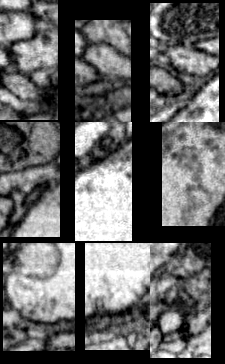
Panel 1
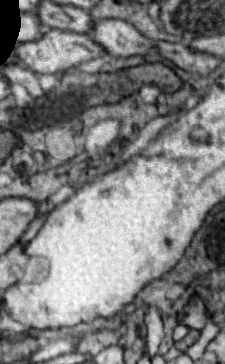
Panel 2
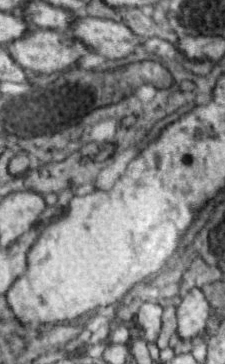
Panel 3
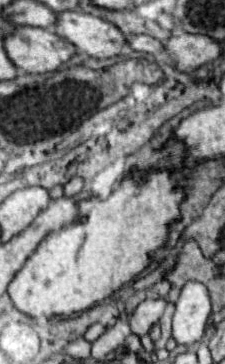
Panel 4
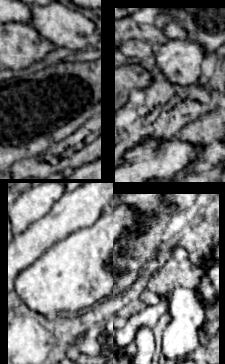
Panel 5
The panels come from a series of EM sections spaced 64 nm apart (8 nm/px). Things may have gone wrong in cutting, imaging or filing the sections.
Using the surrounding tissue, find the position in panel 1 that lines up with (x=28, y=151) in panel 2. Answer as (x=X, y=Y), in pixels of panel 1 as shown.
(x=12, y=145)

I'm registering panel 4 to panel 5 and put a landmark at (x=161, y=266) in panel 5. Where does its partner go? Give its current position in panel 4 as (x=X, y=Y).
(x=168, y=255)

